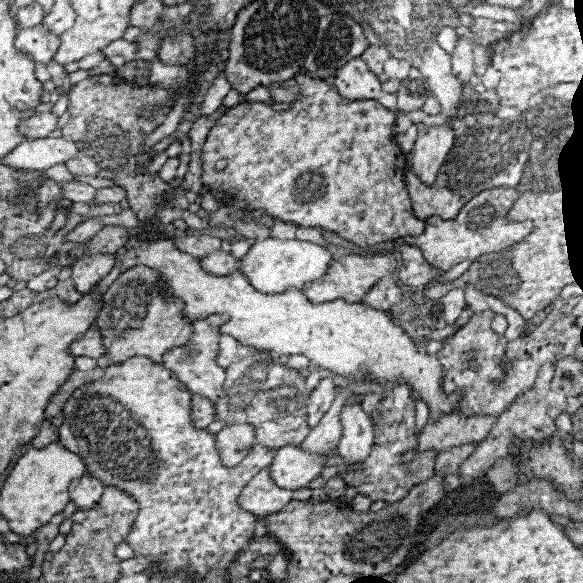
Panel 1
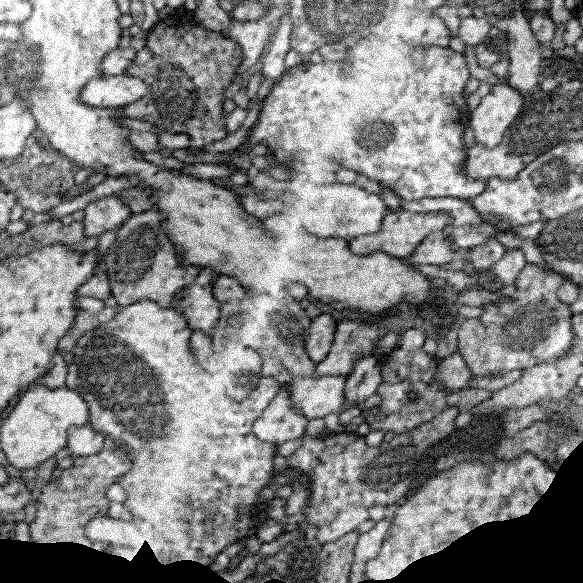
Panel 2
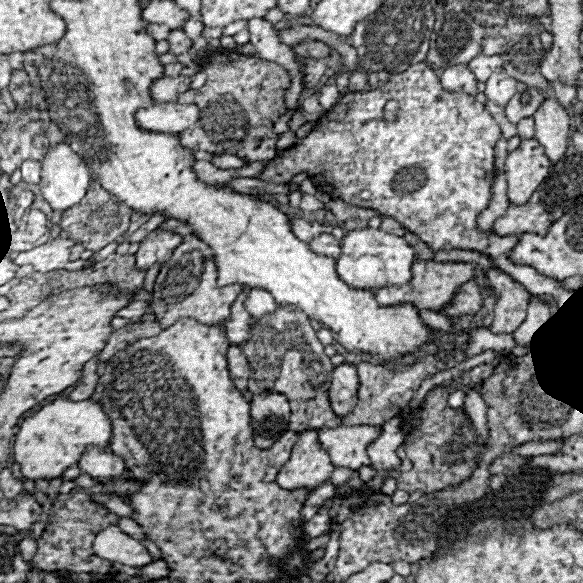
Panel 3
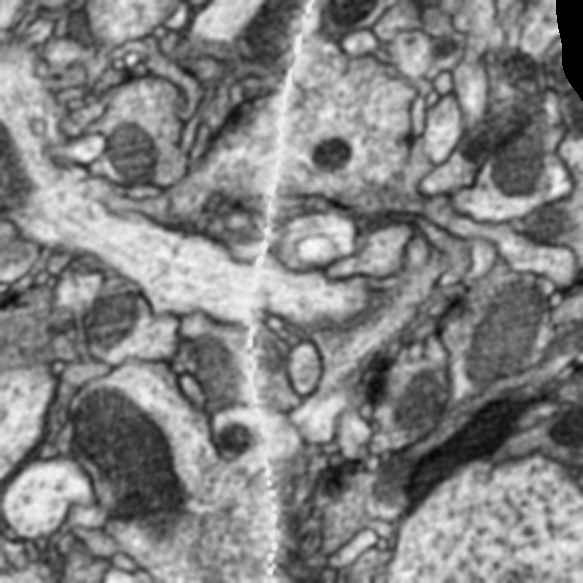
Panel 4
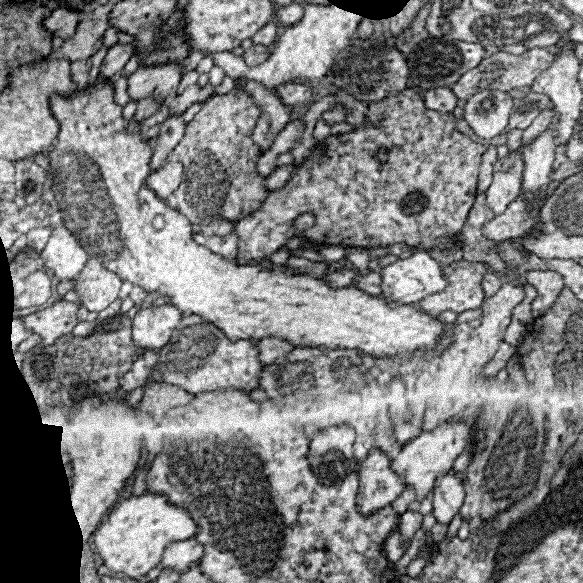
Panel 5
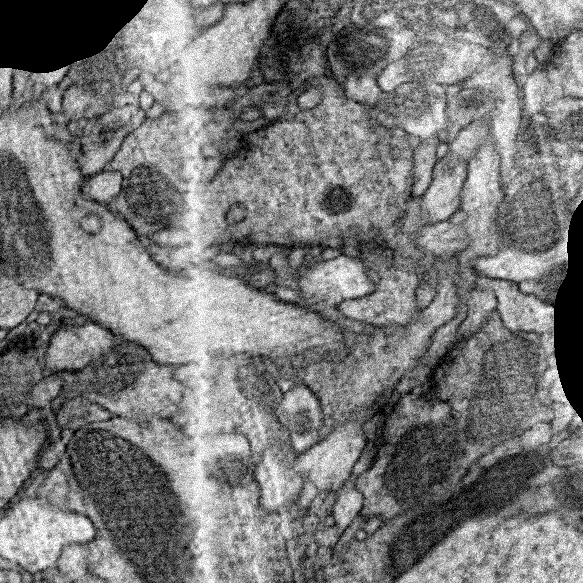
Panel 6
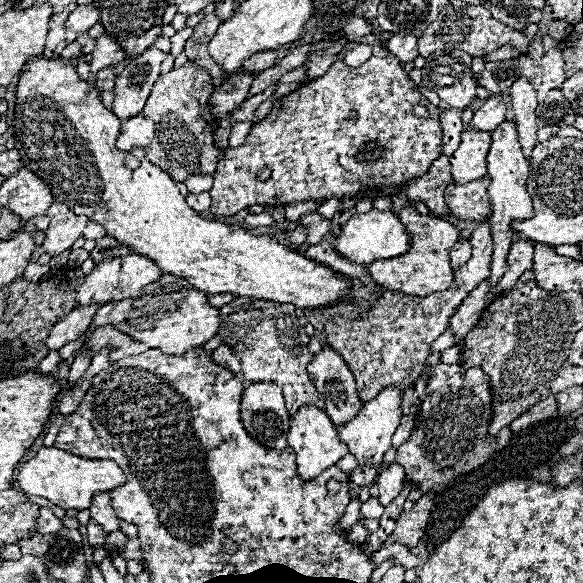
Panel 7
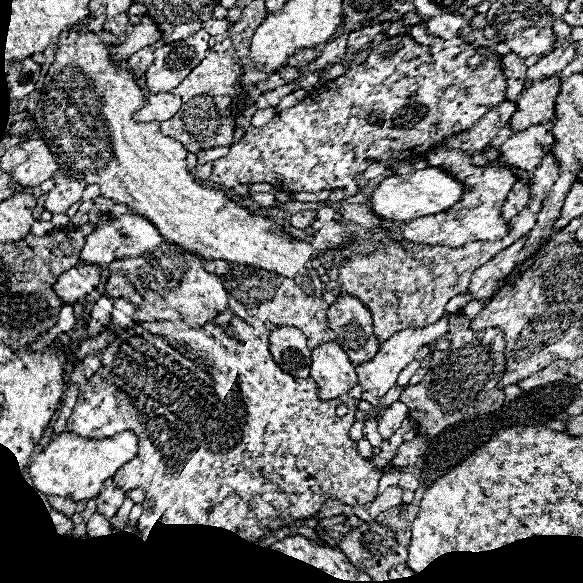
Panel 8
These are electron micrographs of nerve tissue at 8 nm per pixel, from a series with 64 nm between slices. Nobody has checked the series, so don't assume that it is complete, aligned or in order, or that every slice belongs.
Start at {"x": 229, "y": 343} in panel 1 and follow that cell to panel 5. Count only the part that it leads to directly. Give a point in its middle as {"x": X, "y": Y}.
{"x": 272, "y": 348}

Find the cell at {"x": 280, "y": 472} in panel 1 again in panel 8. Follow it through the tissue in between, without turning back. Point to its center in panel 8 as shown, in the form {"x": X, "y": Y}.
{"x": 375, "y": 379}

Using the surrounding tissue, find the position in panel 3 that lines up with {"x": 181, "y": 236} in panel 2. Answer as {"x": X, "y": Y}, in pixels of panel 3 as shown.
{"x": 227, "y": 252}

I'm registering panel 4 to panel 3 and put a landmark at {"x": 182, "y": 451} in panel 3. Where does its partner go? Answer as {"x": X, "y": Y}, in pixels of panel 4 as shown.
{"x": 155, "y": 481}

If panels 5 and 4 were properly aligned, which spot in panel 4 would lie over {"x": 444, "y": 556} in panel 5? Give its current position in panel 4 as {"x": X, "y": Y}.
{"x": 352, "y": 492}

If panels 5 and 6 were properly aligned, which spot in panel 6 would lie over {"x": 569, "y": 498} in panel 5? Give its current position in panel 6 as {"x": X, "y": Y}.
{"x": 480, "y": 495}

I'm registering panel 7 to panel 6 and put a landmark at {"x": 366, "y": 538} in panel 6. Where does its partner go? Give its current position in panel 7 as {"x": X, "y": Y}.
{"x": 410, "y": 508}

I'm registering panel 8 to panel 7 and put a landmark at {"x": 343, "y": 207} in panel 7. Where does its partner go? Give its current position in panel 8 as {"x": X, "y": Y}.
{"x": 374, "y": 171}

